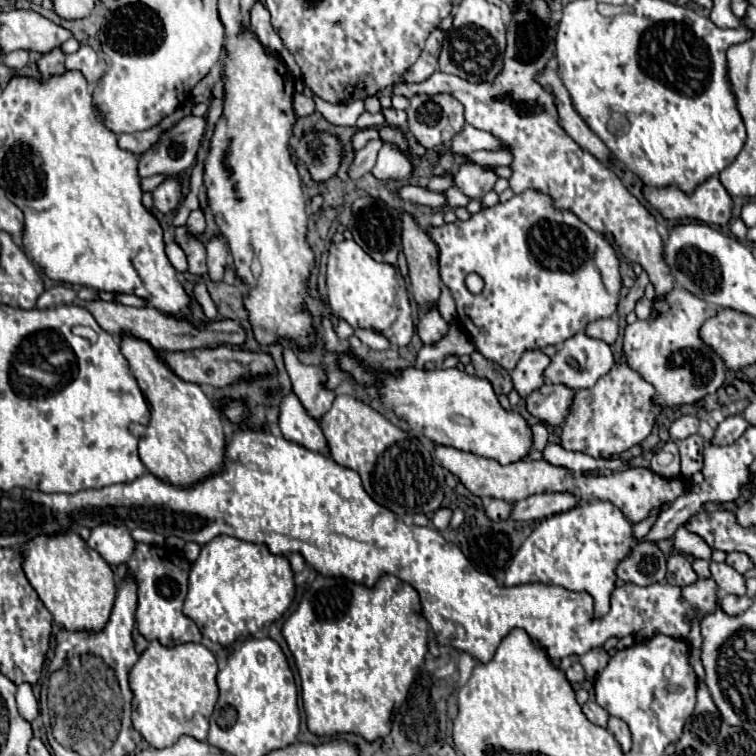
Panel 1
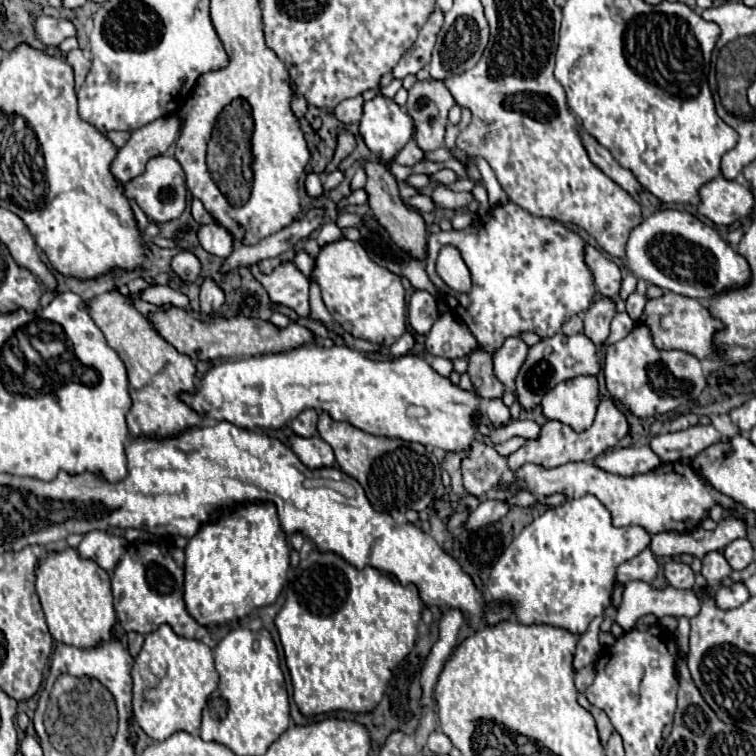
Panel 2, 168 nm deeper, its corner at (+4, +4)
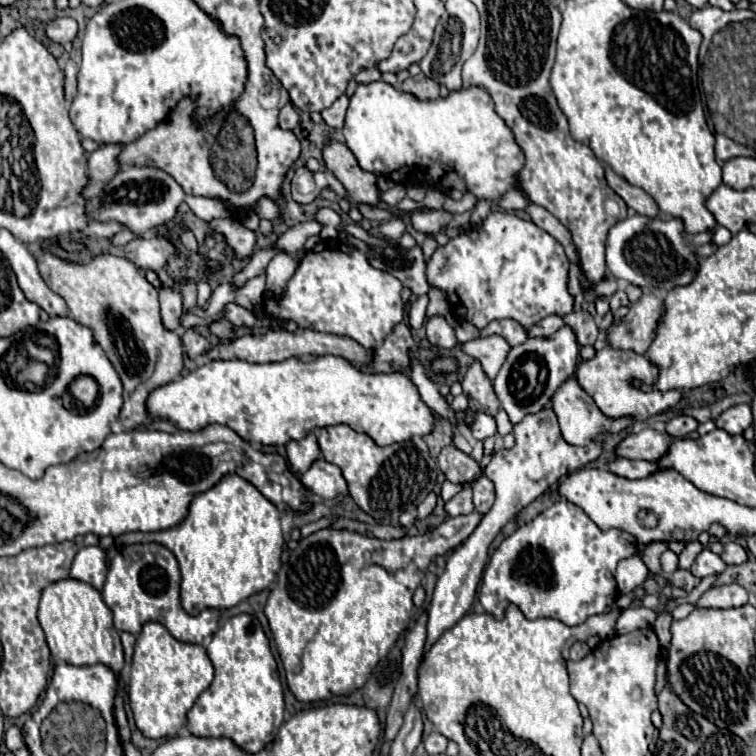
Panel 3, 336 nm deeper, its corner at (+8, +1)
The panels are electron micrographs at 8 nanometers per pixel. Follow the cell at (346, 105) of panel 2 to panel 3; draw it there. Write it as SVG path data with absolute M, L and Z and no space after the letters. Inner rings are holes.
M341 96L339 100L335 100L335 104L333 104L331 108L327 108L327 110L321 112L323 120L327 122L327 126L331 126L331 128L335 128L335 130L341 130L341 128L343 128L347 104L349 104L349 98L347 98L347 96Z

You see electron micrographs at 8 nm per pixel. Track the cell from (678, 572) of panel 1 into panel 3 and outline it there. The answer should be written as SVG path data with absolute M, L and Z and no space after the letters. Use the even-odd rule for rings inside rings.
M675 570L673 572L673 576L671 576L671 586L675 586L675 588L683 588L683 590L687 590L687 592L691 592L695 586L699 584L699 578L695 578L689 570Z

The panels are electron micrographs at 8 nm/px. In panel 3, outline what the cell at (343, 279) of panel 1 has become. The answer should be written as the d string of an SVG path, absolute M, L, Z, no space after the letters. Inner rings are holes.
M319 240L299 262L281 298L267 298L261 314L293 320L301 328L347 336L363 348L379 348L385 336L403 320L401 282L389 272L373 268L365 254L341 240Z

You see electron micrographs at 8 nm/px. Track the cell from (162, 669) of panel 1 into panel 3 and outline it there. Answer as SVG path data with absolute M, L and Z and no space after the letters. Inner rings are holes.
M147 622L137 636L129 678L129 704L137 728L147 738L175 736L187 724L187 712L201 692L211 686L213 664L199 644L175 640L159 622Z

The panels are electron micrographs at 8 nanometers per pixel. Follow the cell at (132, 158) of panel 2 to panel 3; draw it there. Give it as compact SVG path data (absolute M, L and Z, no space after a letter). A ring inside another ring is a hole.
M107 144L93 154L89 154L89 186L83 190L85 198L97 196L105 186L107 180L115 178L115 172L119 172L119 152L123 150L121 144Z

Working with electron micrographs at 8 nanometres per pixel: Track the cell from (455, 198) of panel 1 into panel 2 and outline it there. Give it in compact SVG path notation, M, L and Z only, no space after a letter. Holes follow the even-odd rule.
M417 193L413 199L409 199L407 201L407 205L409 207L413 207L413 209L417 209L417 211L433 211L433 205L431 205L431 199L427 197L427 195L423 195L423 193Z

